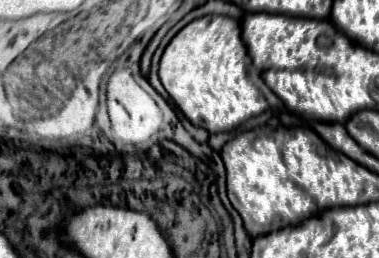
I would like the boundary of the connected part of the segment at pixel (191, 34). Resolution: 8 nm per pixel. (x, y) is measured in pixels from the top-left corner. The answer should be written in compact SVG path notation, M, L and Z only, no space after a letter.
M202 16L188 26L184 26L172 42L166 46L162 58L160 58L160 70L158 70L160 82L174 100L174 104L184 112L184 116L200 128L206 128L210 134L226 132L236 126L240 126L244 120L262 114L268 108L280 108L280 100L266 88L262 76L258 70L254 70L250 56L246 52L246 46L242 42L242 28L240 22L228 16Z

